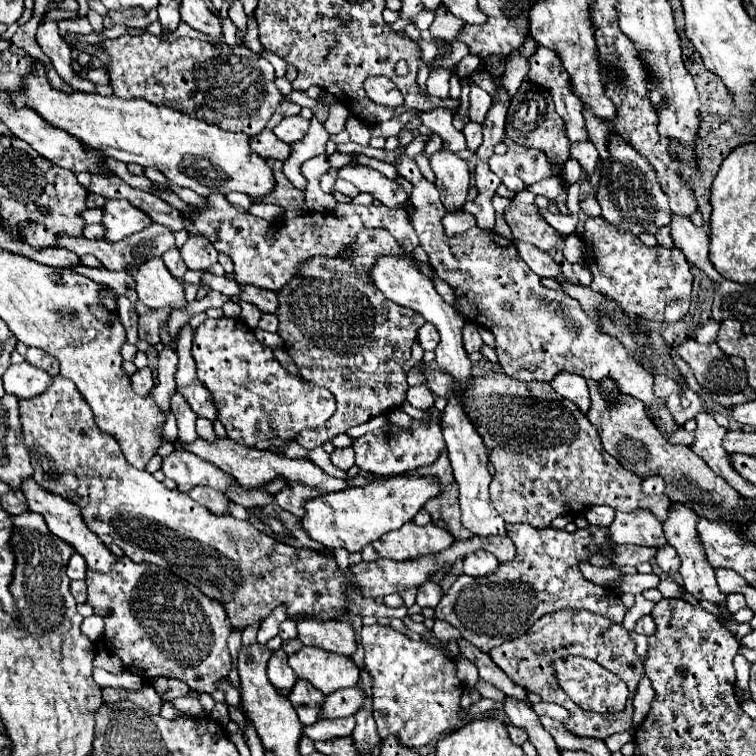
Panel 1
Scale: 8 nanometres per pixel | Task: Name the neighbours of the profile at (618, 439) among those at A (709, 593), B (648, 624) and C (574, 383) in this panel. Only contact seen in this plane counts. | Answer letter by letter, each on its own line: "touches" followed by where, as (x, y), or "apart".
A: touches (687, 506)
B: apart
C: touches (589, 395)

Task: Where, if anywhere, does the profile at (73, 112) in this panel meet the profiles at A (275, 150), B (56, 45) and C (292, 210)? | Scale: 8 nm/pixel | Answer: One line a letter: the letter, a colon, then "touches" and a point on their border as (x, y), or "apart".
A: touches (255, 152)
B: touches (84, 91)
C: touches (275, 183)

